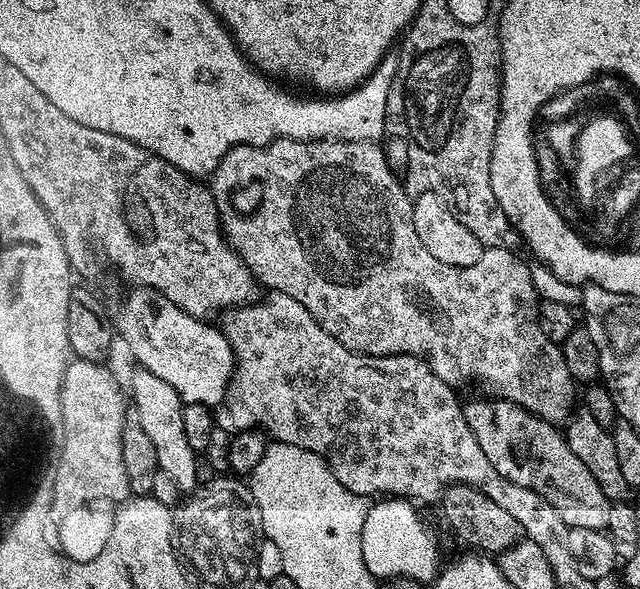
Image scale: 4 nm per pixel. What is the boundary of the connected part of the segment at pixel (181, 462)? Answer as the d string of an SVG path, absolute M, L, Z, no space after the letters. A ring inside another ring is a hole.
M139 367L137 371L130 380L130 388L134 391L132 402L140 410L141 425L156 448L158 471L168 474L168 478L176 482L179 493L193 493L198 484L199 457L188 444L188 437L184 432L182 399L168 382L164 382L164 378L156 378L156 374L152 374L147 368Z

